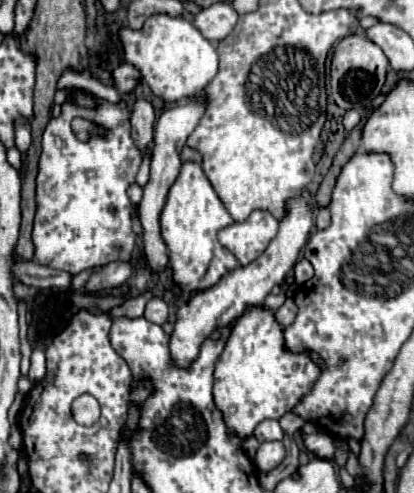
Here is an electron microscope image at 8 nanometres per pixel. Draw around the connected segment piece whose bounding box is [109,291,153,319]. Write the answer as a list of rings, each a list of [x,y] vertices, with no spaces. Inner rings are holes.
[[[147,291],[138,297],[128,298],[122,305],[115,307],[109,311],[111,317],[126,316],[130,319],[143,316],[145,306],[153,298],[151,291]]]

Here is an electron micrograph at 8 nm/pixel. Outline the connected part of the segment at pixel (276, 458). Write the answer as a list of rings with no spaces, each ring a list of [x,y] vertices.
[[[269,441],[261,443],[257,453],[255,453],[255,463],[261,471],[271,471],[275,469],[281,461],[285,459],[285,447],[281,441]]]

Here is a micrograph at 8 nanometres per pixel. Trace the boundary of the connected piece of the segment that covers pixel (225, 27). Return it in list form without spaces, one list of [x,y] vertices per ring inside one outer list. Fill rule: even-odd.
[[[215,3],[215,5],[199,11],[193,19],[193,25],[199,29],[199,33],[207,41],[217,43],[233,31],[237,19],[239,19],[239,15],[235,13],[235,9],[229,3]]]

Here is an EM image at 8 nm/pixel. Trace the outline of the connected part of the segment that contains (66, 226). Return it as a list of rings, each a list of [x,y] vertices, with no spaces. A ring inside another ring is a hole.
[[[99,99],[95,109],[81,109],[73,103],[63,105],[63,113],[57,119],[51,119],[41,141],[41,157],[39,157],[39,175],[37,175],[37,213],[33,223],[33,245],[35,257],[39,265],[61,269],[67,273],[81,273],[93,265],[107,265],[111,261],[129,261],[135,245],[135,233],[131,229],[131,201],[127,197],[127,187],[135,183],[135,175],[141,165],[141,151],[137,149],[131,137],[129,125],[129,109],[125,103],[113,105]],[[75,117],[83,117],[93,121],[97,127],[105,129],[103,135],[93,135],[87,141],[77,141],[71,131],[71,121]]]

